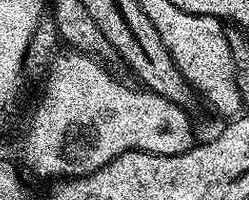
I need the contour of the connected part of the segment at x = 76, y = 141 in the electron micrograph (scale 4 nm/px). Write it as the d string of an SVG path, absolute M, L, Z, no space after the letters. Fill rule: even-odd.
M57 52L48 59L45 67L49 67L45 70L45 87L41 90L41 99L25 122L25 131L21 134L21 158L25 161L26 171L34 170L39 177L48 180L68 180L95 172L128 150L146 150L159 156L175 156L194 146L193 126L189 123L190 111L186 107L177 106L140 85L128 86L120 82L108 70L108 65L91 55L66 53Z

